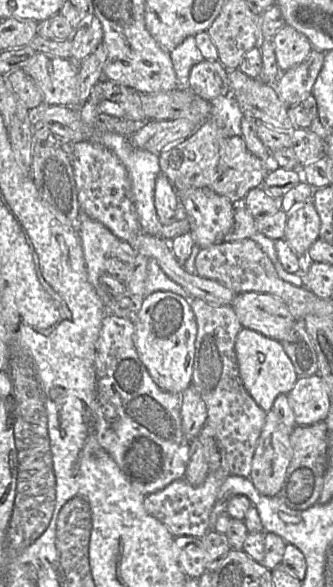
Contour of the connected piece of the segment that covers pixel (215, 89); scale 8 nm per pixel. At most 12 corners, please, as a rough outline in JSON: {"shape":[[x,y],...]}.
{"shape":[[218,60],[192,67],[188,88],[207,101],[231,95]]}

